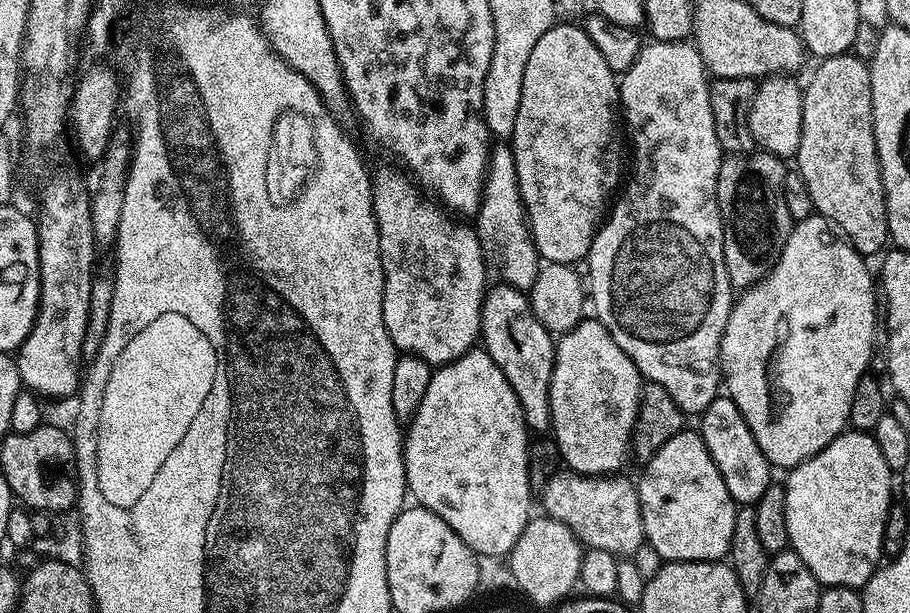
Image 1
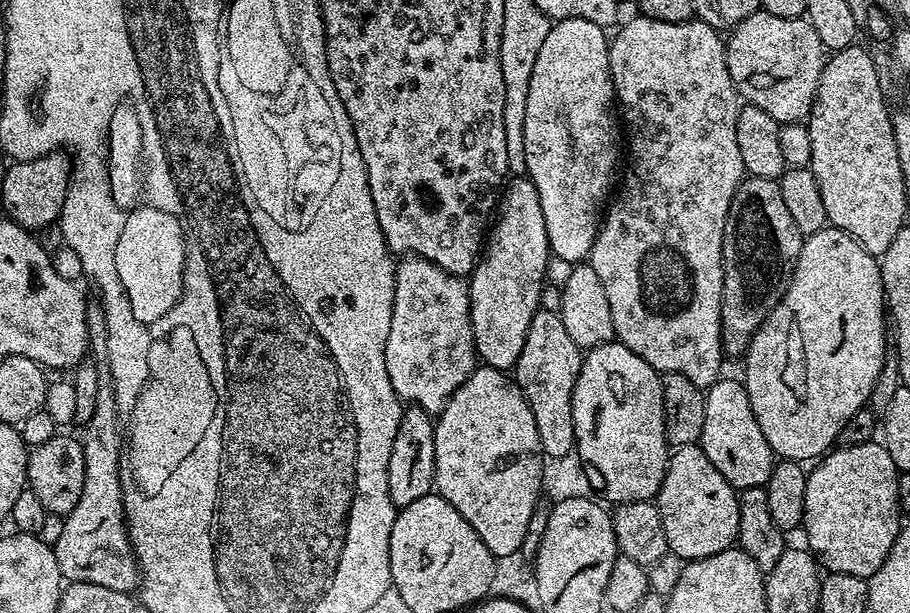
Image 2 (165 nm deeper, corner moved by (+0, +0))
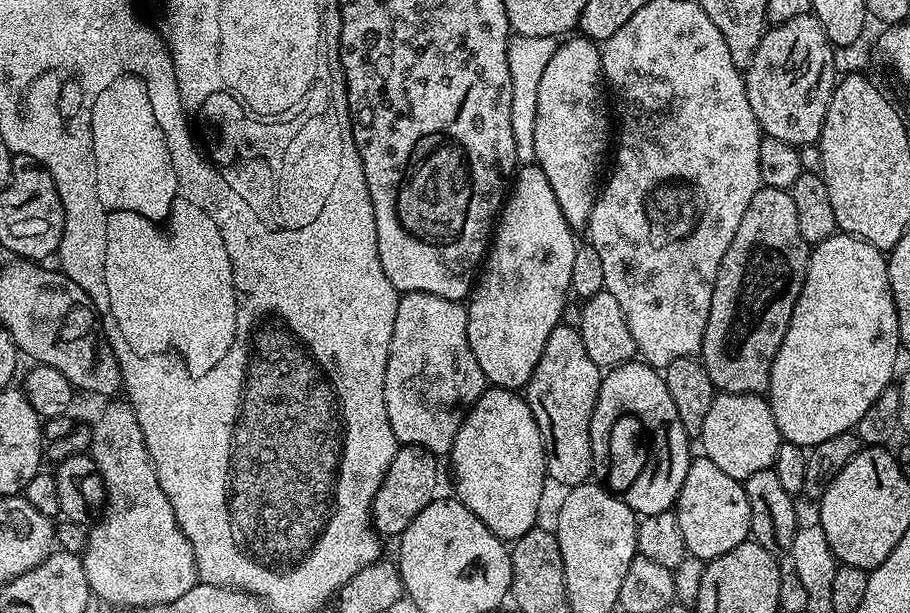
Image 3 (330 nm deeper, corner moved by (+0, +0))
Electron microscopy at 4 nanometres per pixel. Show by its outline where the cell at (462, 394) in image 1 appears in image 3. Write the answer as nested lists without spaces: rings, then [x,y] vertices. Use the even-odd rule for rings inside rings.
[[[489,387],[478,398],[478,402],[474,407],[469,408],[468,413],[464,415],[462,426],[458,430],[458,434],[454,438],[454,446],[450,453],[450,461],[452,460],[452,476],[456,479],[455,499],[460,500],[468,509],[476,515],[488,529],[495,534],[500,540],[505,542],[516,541],[528,530],[538,524],[536,515],[540,512],[540,499],[544,496],[544,484],[546,485],[546,469],[544,466],[544,443],[542,442],[542,434],[538,430],[538,422],[534,422],[534,414],[530,410],[527,399],[519,391],[511,388]]]

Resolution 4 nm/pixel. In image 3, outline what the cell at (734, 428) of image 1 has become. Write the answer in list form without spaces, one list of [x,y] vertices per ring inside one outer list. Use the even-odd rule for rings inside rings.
[[[717,391],[714,402],[710,402],[706,422],[702,422],[698,443],[704,447],[701,448],[703,455],[714,462],[714,466],[730,474],[730,478],[743,482],[750,474],[758,474],[758,470],[775,465],[782,437],[763,395]]]

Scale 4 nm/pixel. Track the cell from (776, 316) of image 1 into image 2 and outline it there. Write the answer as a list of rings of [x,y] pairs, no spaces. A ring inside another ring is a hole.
[[[825,226],[813,236],[807,237],[786,294],[780,299],[778,306],[774,306],[774,310],[766,318],[766,322],[762,322],[762,326],[753,334],[752,341],[748,343],[748,351],[742,357],[742,363],[745,364],[742,383],[748,391],[754,418],[758,422],[758,426],[762,426],[762,434],[766,434],[766,442],[779,459],[809,462],[808,460],[815,461],[817,458],[823,457],[839,441],[842,426],[846,426],[846,422],[850,422],[850,418],[854,418],[854,414],[858,414],[860,409],[869,403],[871,391],[878,380],[878,374],[883,364],[885,319],[884,283],[880,277],[877,257],[871,256],[859,242],[850,234],[843,232],[841,228]]]

